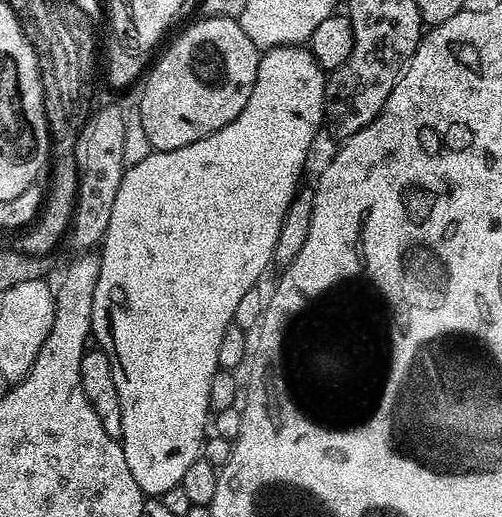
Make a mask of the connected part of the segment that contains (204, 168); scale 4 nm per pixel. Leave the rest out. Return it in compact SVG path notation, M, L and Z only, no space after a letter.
M259 67L253 93L249 93L249 101L245 101L245 109L241 109L239 116L229 121L229 125L181 149L152 150L151 155L145 157L145 161L137 161L137 165L124 170L121 189L117 189L117 197L113 200L113 213L109 216L109 225L103 234L99 255L99 280L93 293L91 330L94 342L99 342L96 344L107 354L113 365L113 385L117 385L117 397L121 397L121 442L125 461L129 461L129 473L133 473L133 481L137 481L144 496L162 497L169 489L180 486L189 465L201 458L205 436L209 431L209 416L212 414L209 405L209 384L213 382L215 372L220 370L217 349L221 346L221 337L225 337L225 329L232 326L241 297L251 286L264 278L263 270L272 266L282 223L296 191L301 186L299 174L307 163L307 154L311 151L311 142L314 141L319 126L324 126L325 123L323 98L326 84L322 67Z

